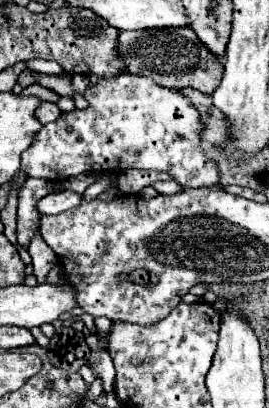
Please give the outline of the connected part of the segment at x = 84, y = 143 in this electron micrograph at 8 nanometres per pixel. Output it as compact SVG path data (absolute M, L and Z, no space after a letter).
M119 74L109 80L99 80L95 86L89 84L83 94L89 106L85 110L73 110L69 114L61 114L57 122L43 126L37 138L33 140L33 146L29 146L29 150L21 154L21 172L33 178L45 178L55 182L85 172L119 176L129 168L141 168L141 170L167 172L185 188L215 186L219 182L217 164L201 150L201 132L203 132L201 114L189 102L189 98L179 90L163 88L145 76Z

